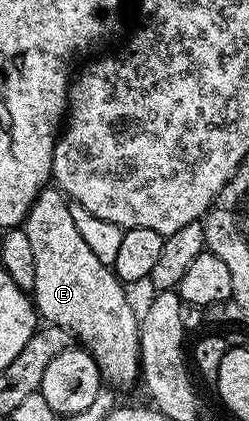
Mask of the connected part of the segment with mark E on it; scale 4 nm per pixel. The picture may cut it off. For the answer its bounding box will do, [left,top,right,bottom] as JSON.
[21,188,141,388]

